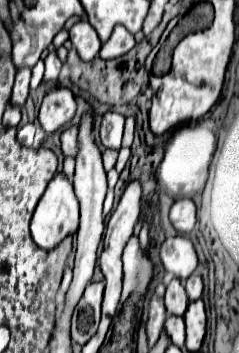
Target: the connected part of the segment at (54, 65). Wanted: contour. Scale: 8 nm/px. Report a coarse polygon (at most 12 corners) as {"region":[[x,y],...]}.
{"region":[[50,51],[44,59],[46,73],[44,83],[56,81],[62,63],[56,51]]}

